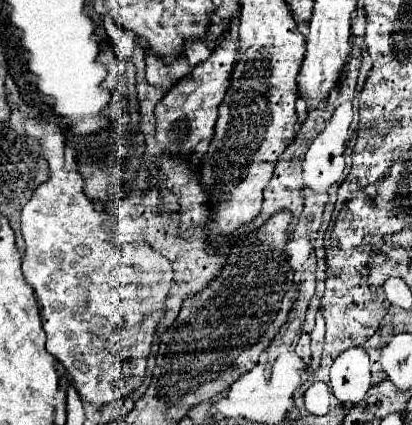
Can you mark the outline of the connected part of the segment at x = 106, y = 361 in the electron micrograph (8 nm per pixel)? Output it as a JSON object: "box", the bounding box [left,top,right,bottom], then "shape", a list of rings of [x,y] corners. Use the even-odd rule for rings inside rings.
{"box":[21,115,173,405],"shape":[[[27,115],[25,129],[29,137],[35,137],[41,143],[51,171],[49,181],[37,187],[35,195],[21,213],[21,231],[27,243],[23,273],[27,283],[35,289],[35,297],[41,305],[47,351],[65,365],[65,371],[85,401],[93,405],[113,403],[119,397],[131,395],[145,379],[147,355],[151,351],[157,323],[165,313],[165,299],[173,281],[173,267],[167,257],[143,243],[135,217],[97,211],[95,203],[85,197],[83,177],[77,171],[67,173],[63,169],[63,133],[53,123],[43,123]]]}

